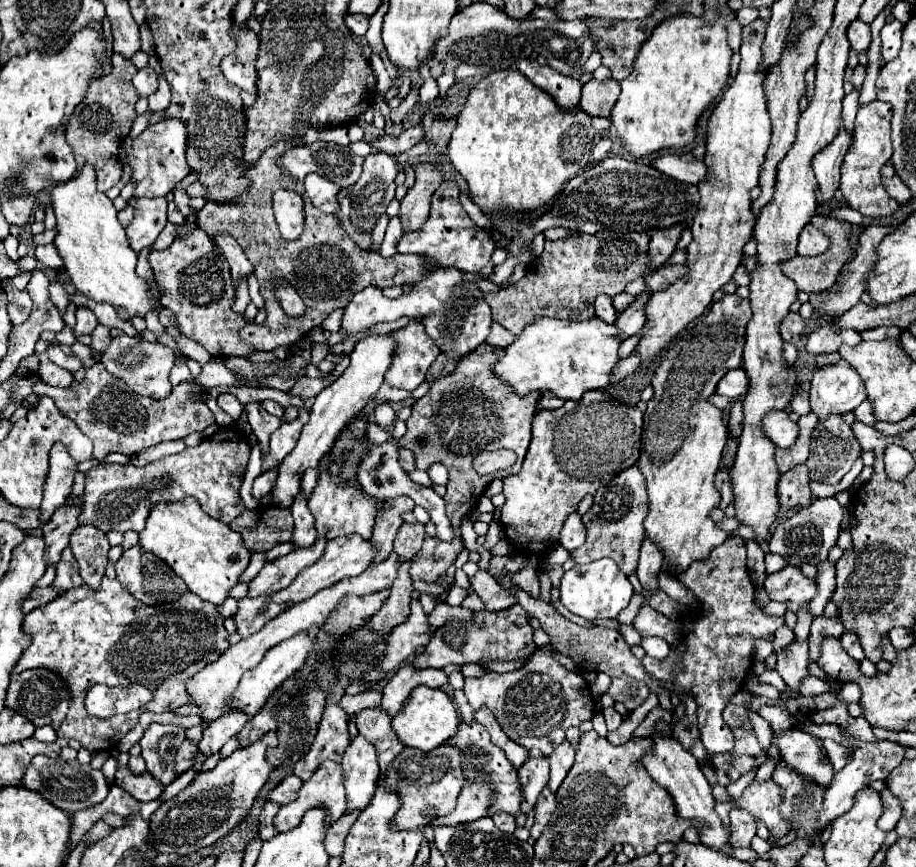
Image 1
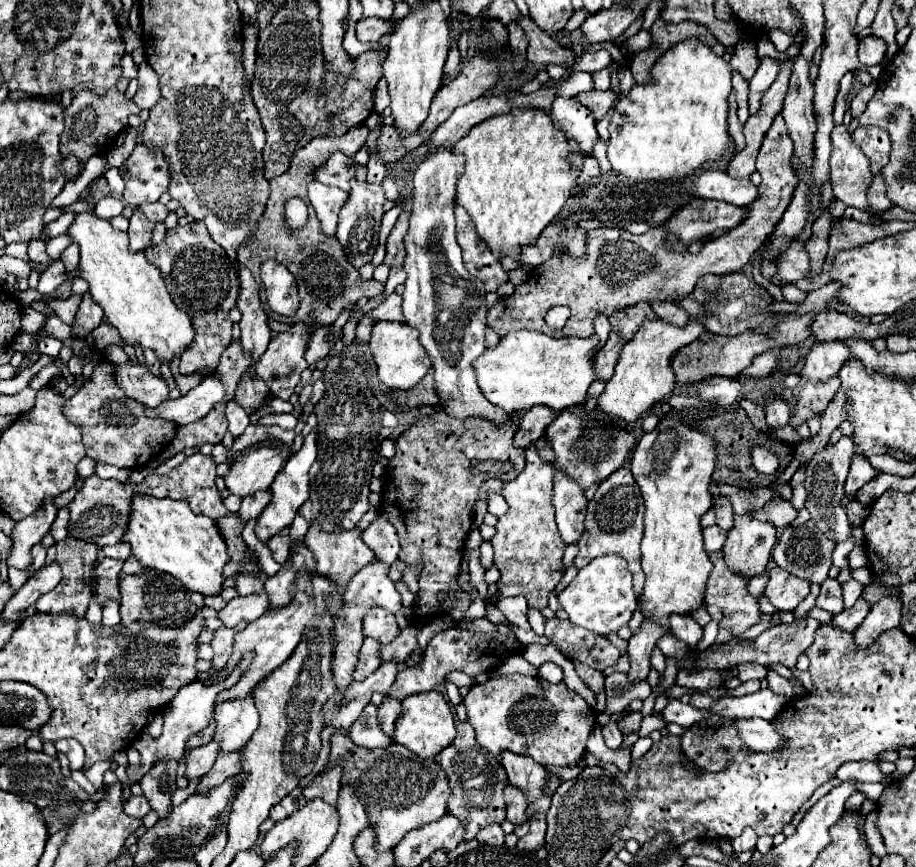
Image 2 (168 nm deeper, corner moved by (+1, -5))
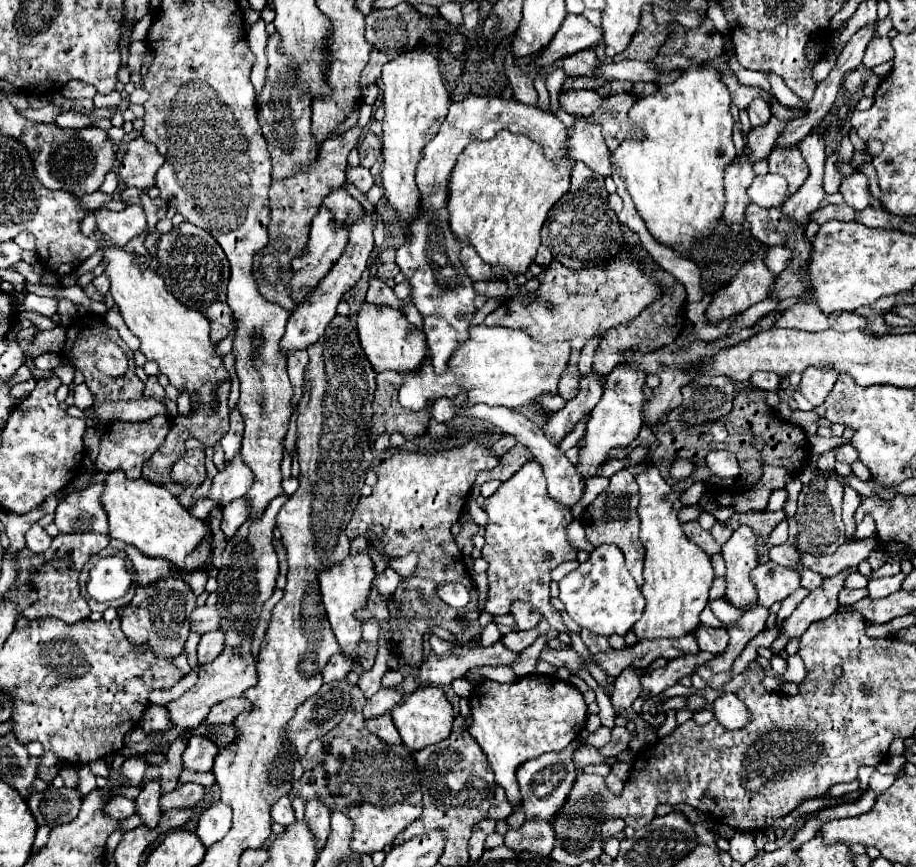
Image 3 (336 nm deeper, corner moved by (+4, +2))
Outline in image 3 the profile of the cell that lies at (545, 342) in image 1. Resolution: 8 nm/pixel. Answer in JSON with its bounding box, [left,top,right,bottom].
[399,325,569,411]

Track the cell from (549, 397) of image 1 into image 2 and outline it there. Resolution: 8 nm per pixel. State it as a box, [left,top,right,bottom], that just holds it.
[514,406,556,446]

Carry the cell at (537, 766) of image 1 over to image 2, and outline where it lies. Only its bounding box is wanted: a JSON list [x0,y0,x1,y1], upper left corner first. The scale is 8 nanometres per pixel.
[504,784,528,824]

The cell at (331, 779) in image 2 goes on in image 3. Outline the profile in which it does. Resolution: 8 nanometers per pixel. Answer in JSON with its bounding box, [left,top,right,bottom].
[305,801,331,851]

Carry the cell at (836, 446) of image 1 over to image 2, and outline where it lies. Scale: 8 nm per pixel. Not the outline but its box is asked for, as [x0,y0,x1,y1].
[806,436,854,542]

